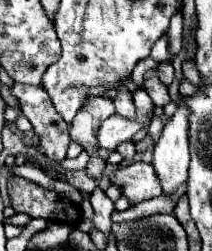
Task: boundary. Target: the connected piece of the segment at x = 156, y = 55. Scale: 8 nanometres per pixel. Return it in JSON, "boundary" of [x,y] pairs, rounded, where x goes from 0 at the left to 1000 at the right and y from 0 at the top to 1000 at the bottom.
{"boundary":[[[774,139],[774,147],[755,147],[755,155],[736,163],[736,179],[726,179],[726,195],[717,195],[708,227],[717,227],[717,235],[736,235],[736,243],[755,243],[755,251],[774,251],[774,243],[802,243],[802,235],[811,235],[811,219],[792,211],[792,147],[783,147],[783,139]]]}

